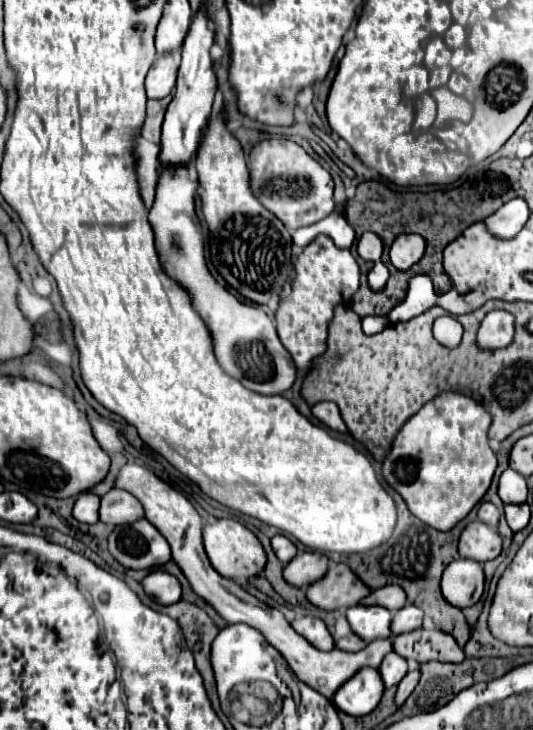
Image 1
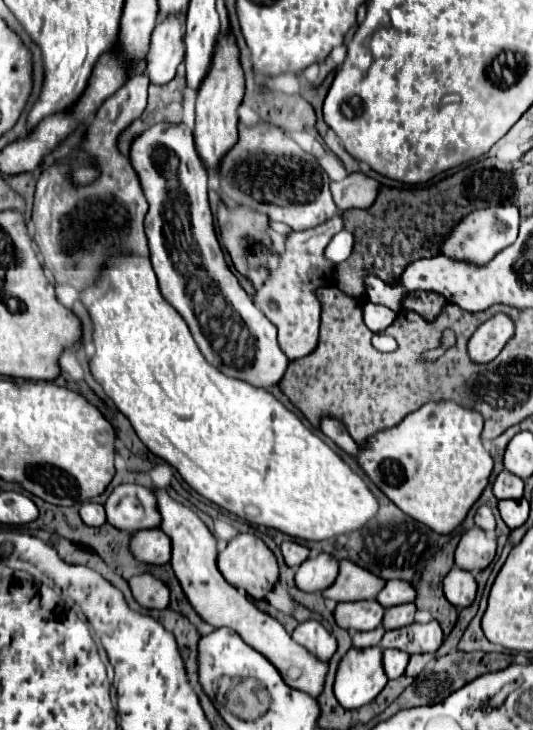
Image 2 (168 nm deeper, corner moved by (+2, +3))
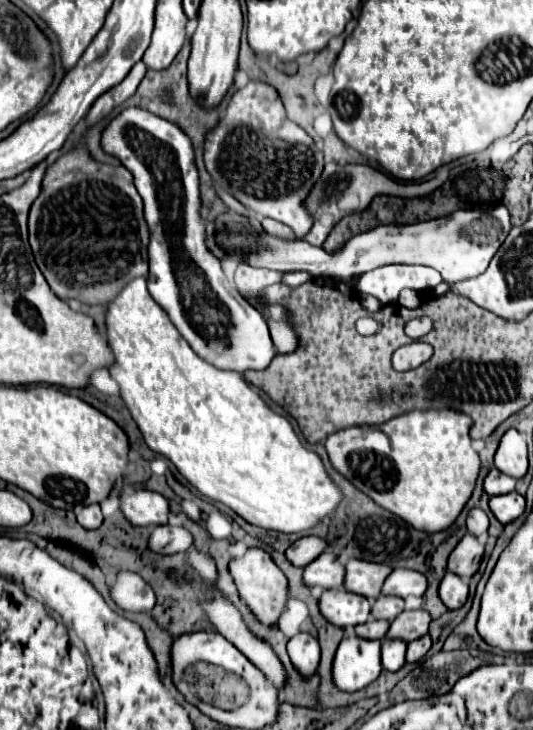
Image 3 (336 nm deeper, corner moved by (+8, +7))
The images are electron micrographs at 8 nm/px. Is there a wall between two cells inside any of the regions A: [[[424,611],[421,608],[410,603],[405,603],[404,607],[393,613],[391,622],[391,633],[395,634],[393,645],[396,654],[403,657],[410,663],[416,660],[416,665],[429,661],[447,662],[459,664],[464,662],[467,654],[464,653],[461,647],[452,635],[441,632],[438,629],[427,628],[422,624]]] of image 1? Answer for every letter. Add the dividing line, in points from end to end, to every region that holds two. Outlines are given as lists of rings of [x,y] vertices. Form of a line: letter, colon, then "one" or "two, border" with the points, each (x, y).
A: two, border (423, 627), (409, 631), (395, 635)

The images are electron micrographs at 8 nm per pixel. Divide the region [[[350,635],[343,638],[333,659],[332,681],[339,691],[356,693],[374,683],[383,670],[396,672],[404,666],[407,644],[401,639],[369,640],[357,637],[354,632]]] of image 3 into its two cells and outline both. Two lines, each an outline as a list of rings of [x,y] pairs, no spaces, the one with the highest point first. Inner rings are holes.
[[[346,635],[333,659],[333,685],[344,693],[356,693],[378,679],[381,665],[381,640]]]
[[[401,639],[381,640],[381,665],[383,670],[396,672],[405,664],[407,644]]]

